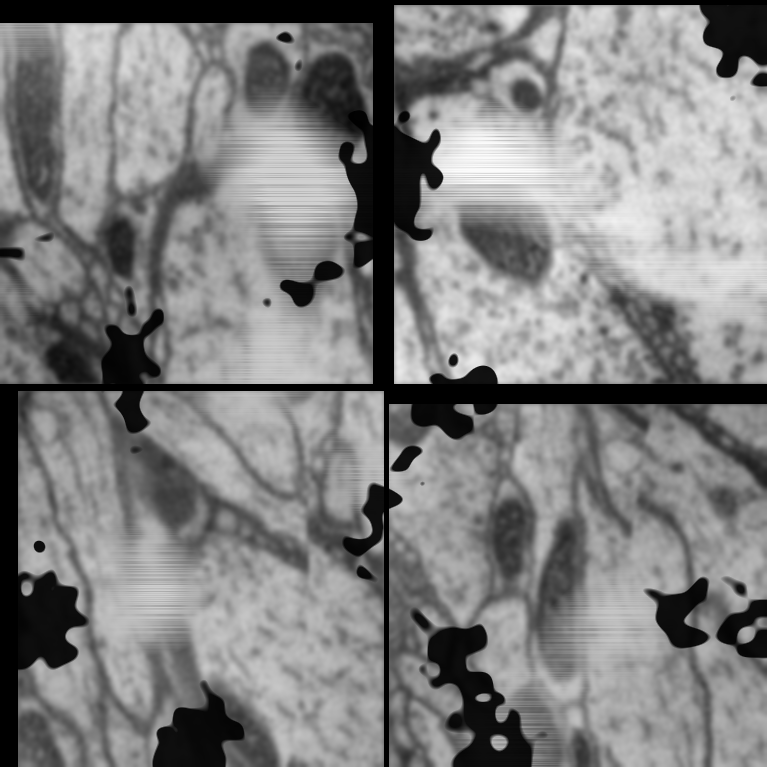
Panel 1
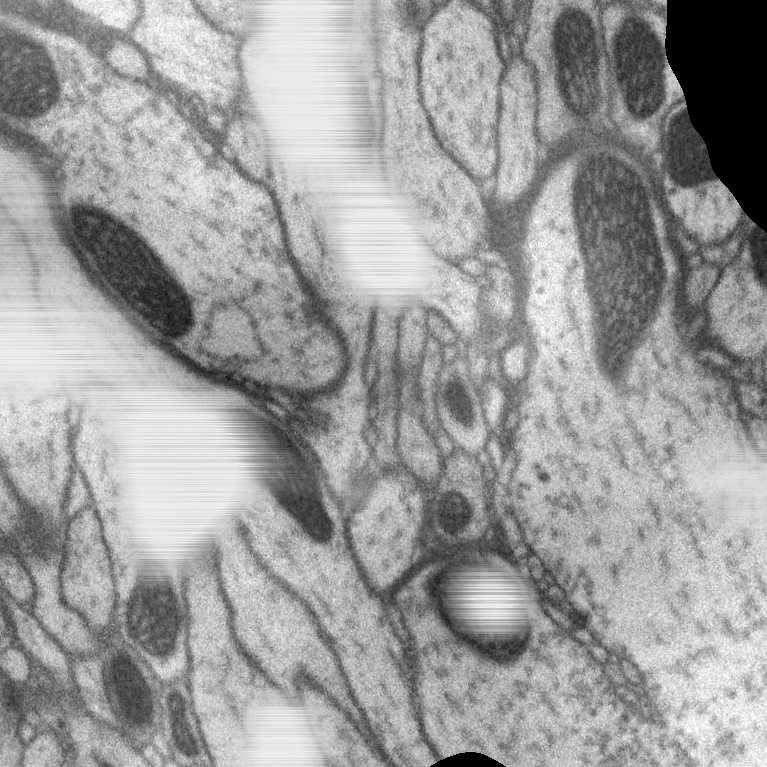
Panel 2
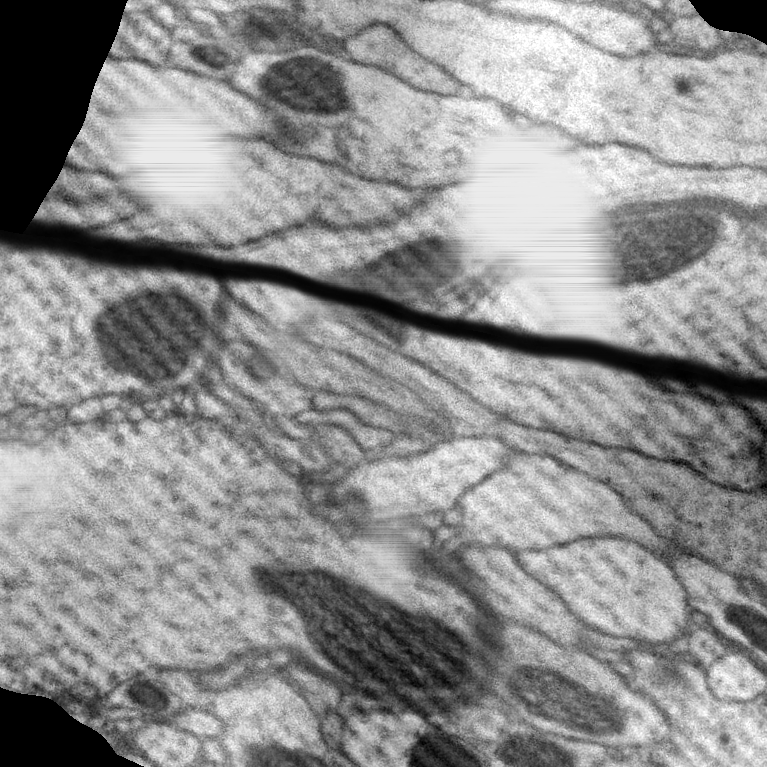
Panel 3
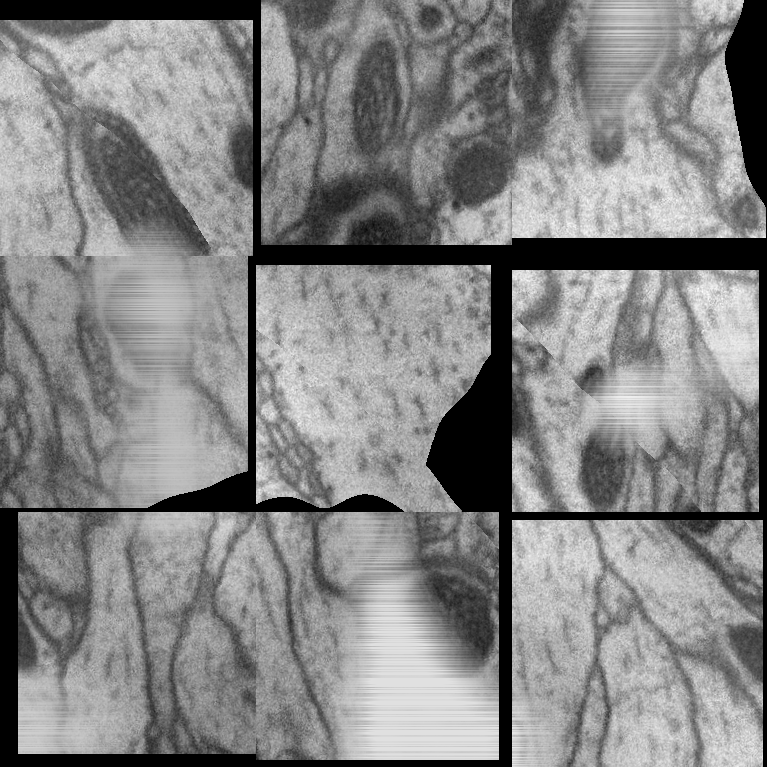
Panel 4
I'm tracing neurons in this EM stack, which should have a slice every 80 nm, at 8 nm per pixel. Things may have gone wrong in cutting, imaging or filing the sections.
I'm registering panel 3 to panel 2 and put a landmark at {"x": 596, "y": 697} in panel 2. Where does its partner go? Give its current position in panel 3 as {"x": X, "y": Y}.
{"x": 27, "y": 390}

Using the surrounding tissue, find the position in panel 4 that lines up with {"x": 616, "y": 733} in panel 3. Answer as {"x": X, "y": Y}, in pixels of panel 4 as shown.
{"x": 390, "y": 17}

